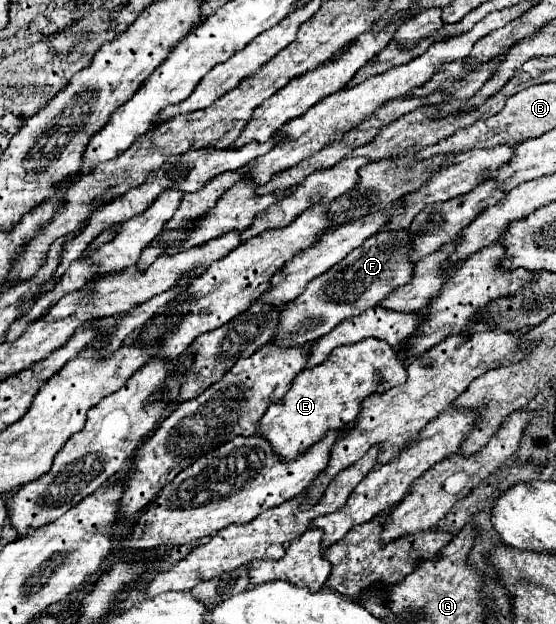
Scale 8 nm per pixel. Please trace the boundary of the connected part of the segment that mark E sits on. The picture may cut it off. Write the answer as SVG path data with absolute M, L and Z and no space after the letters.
M368 337L354 345L336 347L322 365L304 369L294 377L290 391L268 407L260 419L258 431L270 441L280 457L294 459L314 445L316 439L322 439L326 431L344 429L354 423L366 397L402 385L404 381L406 369L400 355L382 339Z

